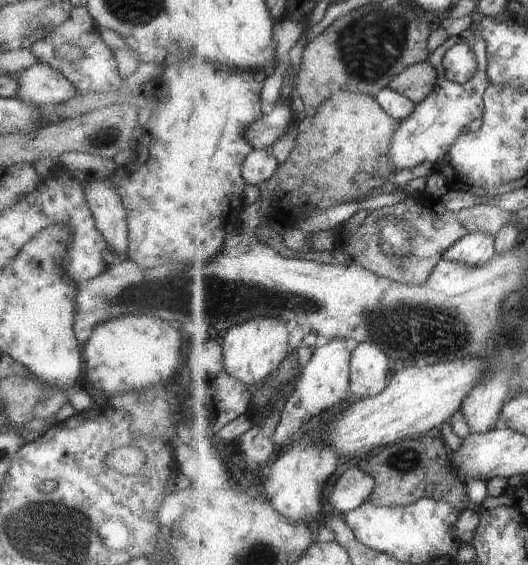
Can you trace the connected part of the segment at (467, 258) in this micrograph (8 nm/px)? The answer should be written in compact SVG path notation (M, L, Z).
M483 231L467 234L460 238L443 259L456 260L471 266L485 265L496 255L495 236Z

